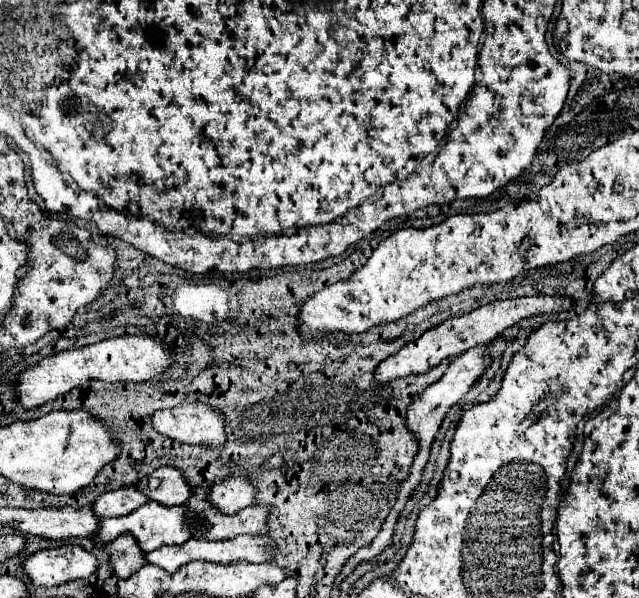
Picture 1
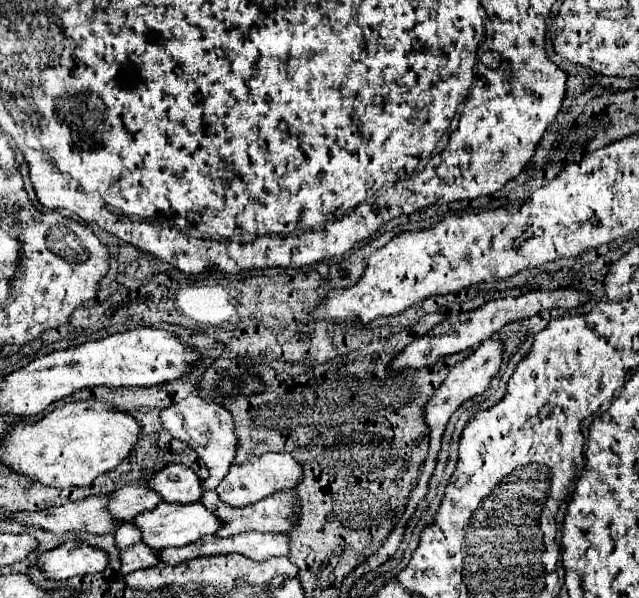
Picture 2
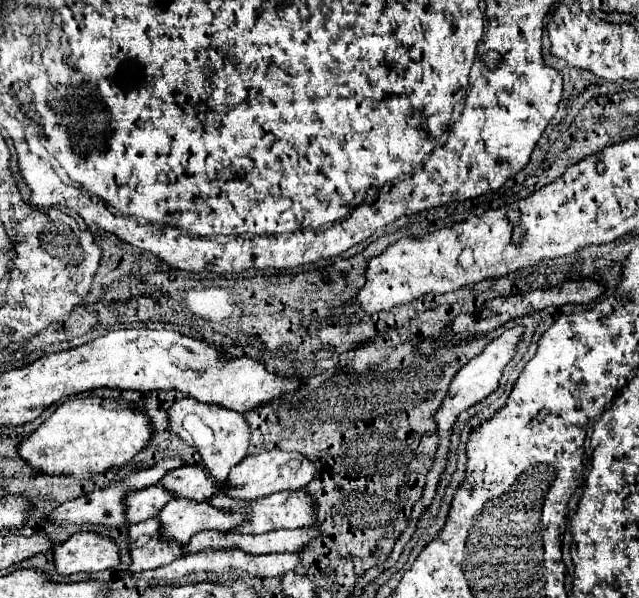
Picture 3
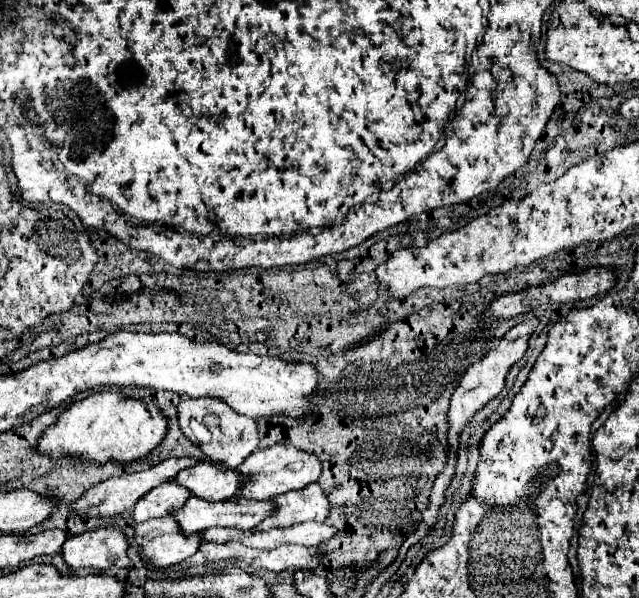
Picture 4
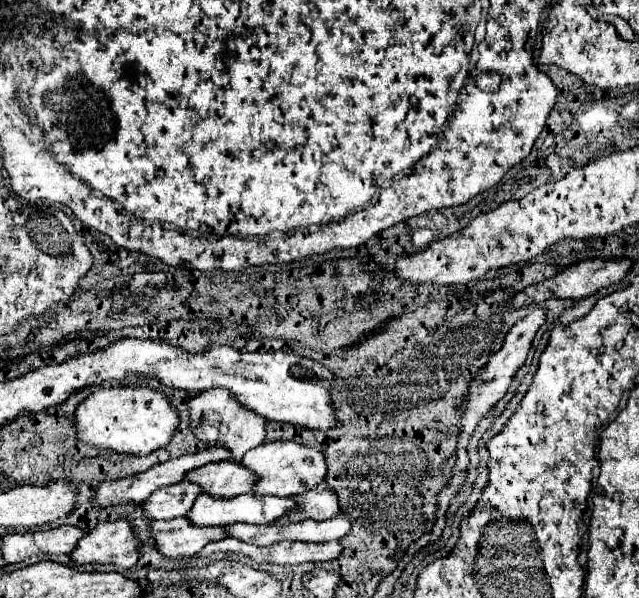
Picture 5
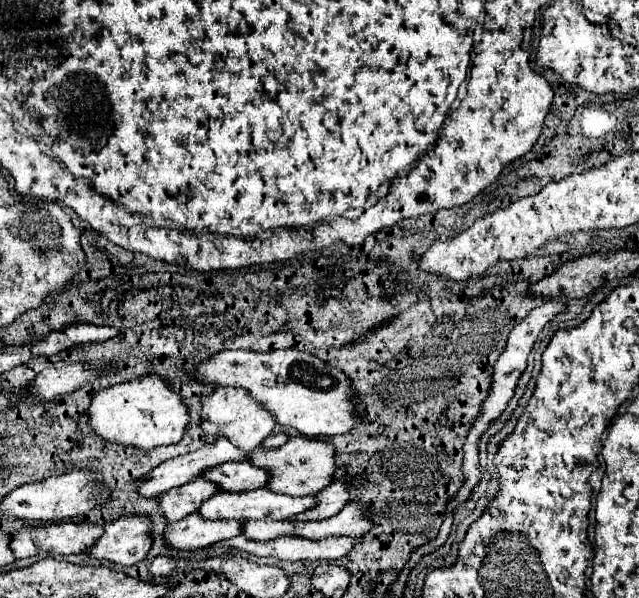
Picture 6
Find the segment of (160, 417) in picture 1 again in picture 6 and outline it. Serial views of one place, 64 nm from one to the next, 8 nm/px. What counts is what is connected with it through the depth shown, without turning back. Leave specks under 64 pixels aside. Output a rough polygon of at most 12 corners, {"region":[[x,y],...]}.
{"region":[[248,392],[202,396],[200,428],[250,452],[274,420]]}

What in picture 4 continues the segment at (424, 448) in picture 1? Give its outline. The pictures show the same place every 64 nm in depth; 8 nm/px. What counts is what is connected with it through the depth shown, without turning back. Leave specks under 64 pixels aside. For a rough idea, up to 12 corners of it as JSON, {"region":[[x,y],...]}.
{"region":[[536,318],[518,322],[468,366],[446,414],[446,466],[436,476],[422,532],[436,522],[454,474],[464,422],[504,388],[524,356]]}

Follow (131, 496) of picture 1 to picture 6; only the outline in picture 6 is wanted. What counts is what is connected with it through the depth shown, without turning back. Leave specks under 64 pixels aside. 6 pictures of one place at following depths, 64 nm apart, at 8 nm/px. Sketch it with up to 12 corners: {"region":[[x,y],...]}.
{"region":[[196,478],[156,496],[168,522],[176,522],[200,508],[220,490]]}

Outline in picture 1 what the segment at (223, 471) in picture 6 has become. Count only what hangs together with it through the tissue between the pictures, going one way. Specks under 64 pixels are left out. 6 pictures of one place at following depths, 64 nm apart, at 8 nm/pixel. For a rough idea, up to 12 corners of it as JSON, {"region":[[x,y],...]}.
{"region":[[170,466],[154,470],[134,488],[150,502],[184,504],[192,490]]}

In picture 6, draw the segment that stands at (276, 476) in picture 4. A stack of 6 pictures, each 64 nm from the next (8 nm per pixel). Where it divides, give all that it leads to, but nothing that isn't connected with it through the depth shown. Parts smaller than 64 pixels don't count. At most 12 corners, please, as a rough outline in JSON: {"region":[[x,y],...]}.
{"region":[[290,438],[260,446],[250,464],[268,472],[266,488],[308,496],[334,476],[334,448]]}

